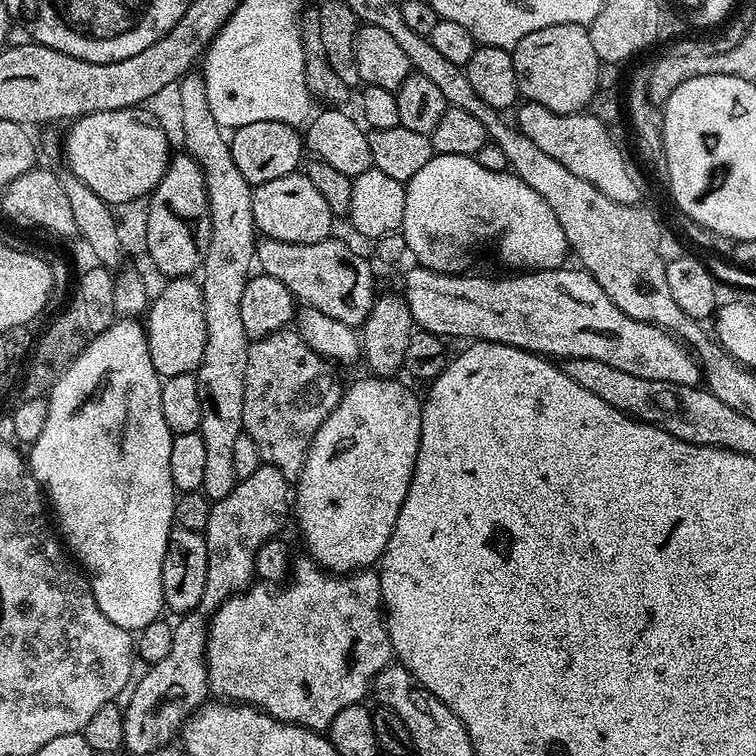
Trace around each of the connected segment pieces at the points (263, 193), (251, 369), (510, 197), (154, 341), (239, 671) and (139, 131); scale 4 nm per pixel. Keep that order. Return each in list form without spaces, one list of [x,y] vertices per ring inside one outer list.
[[[299,171],[274,178],[274,182],[255,185],[252,189],[252,213],[257,229],[264,236],[282,242],[309,244],[322,242],[333,235],[334,217],[330,206],[326,206],[322,194],[318,194],[318,189],[314,187],[314,182],[310,182],[308,175]]]
[[[295,330],[272,332],[261,340],[251,341],[248,345],[246,362],[246,382],[244,383],[244,405],[242,406],[243,435],[254,438],[263,463],[274,466],[282,475],[289,478],[299,477],[304,456],[312,441],[313,434],[322,426],[324,419],[338,406],[342,395],[342,383],[336,377],[337,369],[323,360]]]
[[[433,154],[430,162],[414,174],[404,184],[404,213],[400,228],[406,238],[406,246],[411,259],[419,267],[429,268],[435,272],[459,273],[460,268],[468,260],[471,252],[484,248],[489,244],[500,255],[504,264],[509,264],[512,270],[550,270],[551,268],[565,267],[569,259],[570,249],[566,242],[566,234],[554,218],[554,210],[522,178],[509,170],[485,170],[478,166],[475,156],[463,156],[462,154]]]
[[[172,278],[160,293],[153,295],[146,312],[146,331],[150,362],[162,378],[195,373],[206,350],[206,318],[204,296],[200,285],[192,278]]]
[[[303,558],[304,560],[297,559],[294,567],[290,572],[290,581],[292,584],[285,583],[283,587],[280,586],[269,586],[263,582],[253,583],[251,586],[244,589],[242,592],[236,593],[234,596],[229,596],[226,603],[221,604],[210,617],[210,623],[208,625],[208,650],[206,653],[206,663],[208,665],[208,686],[211,695],[216,698],[223,698],[228,702],[235,702],[237,704],[250,704],[253,708],[259,708],[261,712],[266,712],[268,715],[274,717],[276,720],[281,720],[287,724],[297,724],[303,728],[309,728],[312,732],[323,733],[329,726],[334,722],[334,718],[341,710],[346,710],[346,706],[354,706],[355,704],[361,703],[365,698],[364,695],[369,695],[372,682],[376,679],[376,675],[383,669],[387,668],[393,663],[394,653],[392,651],[392,640],[388,636],[388,625],[385,617],[382,615],[382,601],[380,599],[380,577],[375,571],[372,570],[361,570],[358,572],[350,572],[347,574],[329,574],[325,569],[319,567],[315,560],[311,558]]]
[[[137,106],[135,108],[123,108],[122,110],[102,110],[94,114],[79,116],[78,119],[71,121],[71,123],[67,125],[68,133],[64,136],[64,152],[68,155],[67,171],[80,179],[82,183],[85,183],[98,198],[104,200],[109,206],[128,204],[131,200],[138,199],[139,196],[141,196],[141,198],[147,197],[158,186],[158,182],[162,182],[162,174],[166,174],[166,170],[168,169],[168,161],[170,159],[170,151],[168,152],[168,136],[164,133],[163,126],[160,125],[146,109],[147,107]]]

